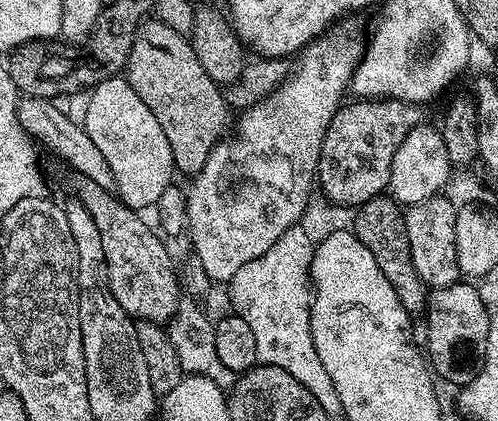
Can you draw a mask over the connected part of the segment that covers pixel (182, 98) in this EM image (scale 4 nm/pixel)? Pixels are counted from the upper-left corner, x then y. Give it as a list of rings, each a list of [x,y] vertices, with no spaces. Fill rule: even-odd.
[[[147,18],[134,37],[124,78],[164,129],[172,149],[175,172],[182,174],[183,171],[186,177],[197,175],[208,161],[212,149],[225,136],[222,134],[226,126],[229,123],[231,126],[232,108],[219,84],[212,82],[208,73],[204,73],[204,65],[200,65],[196,58],[189,38],[170,29],[158,18]]]

